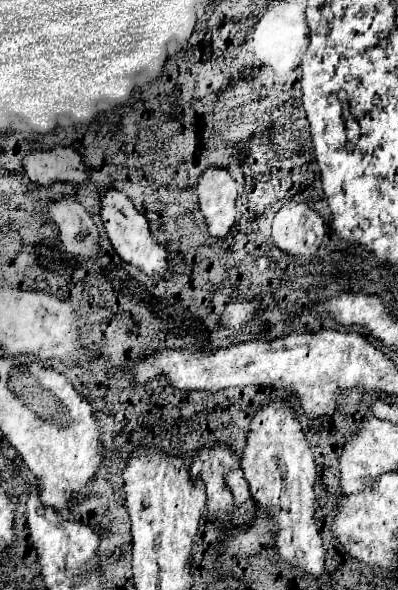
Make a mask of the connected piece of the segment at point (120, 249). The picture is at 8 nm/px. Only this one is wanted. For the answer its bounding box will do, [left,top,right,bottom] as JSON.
[101,188,167,274]

